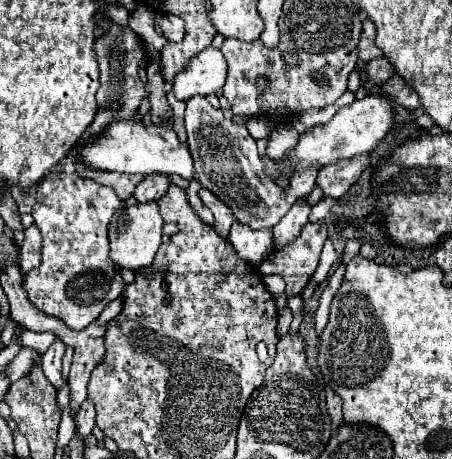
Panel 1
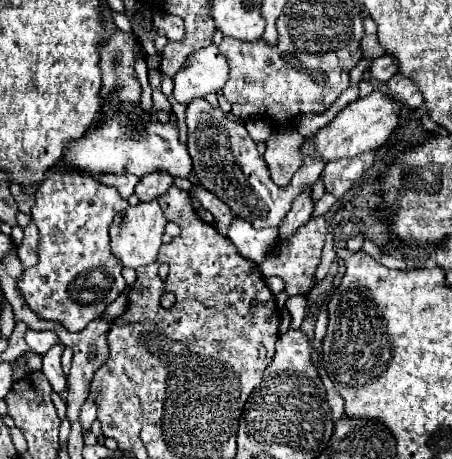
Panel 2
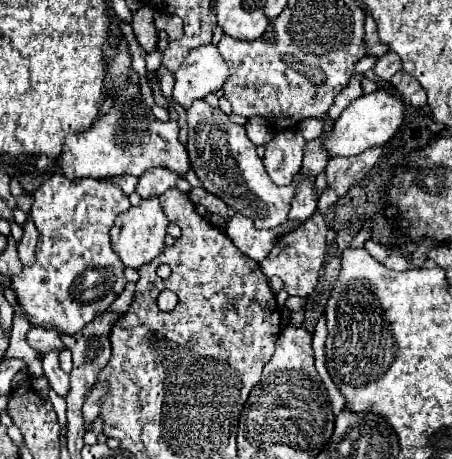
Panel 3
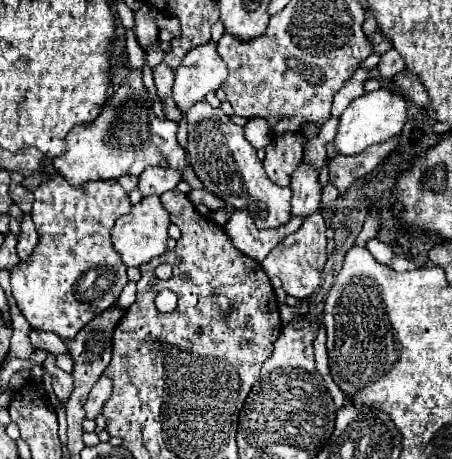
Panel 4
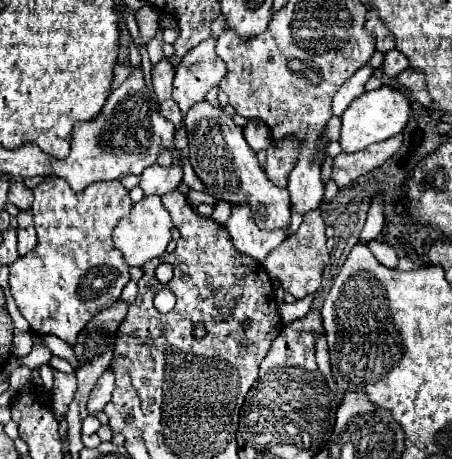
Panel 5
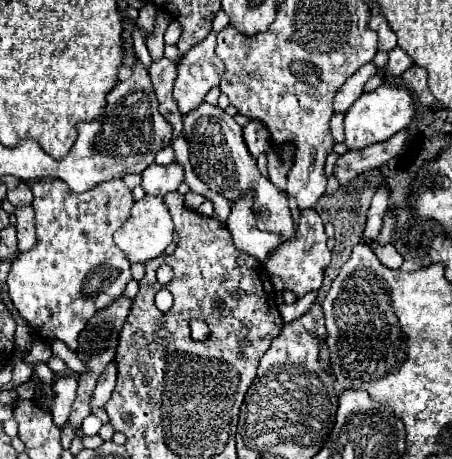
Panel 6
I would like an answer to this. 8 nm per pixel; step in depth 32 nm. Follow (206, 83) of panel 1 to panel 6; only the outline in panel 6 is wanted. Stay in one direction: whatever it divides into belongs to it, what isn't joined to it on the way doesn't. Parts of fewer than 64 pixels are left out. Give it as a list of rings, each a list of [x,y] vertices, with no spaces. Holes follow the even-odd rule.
[[[210,32],[200,44],[188,50],[178,64],[178,76],[174,82],[174,100],[182,114],[194,110],[212,86],[218,86],[224,72],[224,64],[214,52],[216,34]]]

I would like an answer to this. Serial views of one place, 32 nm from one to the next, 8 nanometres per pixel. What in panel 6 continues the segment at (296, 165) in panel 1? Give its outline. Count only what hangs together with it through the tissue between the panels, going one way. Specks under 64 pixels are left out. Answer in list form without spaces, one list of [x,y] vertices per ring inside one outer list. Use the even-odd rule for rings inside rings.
[[[382,84],[378,90],[362,94],[344,114],[344,146],[348,150],[358,150],[376,142],[384,142],[396,132],[404,130],[410,124],[412,114],[414,114],[414,104],[410,92],[406,88]]]

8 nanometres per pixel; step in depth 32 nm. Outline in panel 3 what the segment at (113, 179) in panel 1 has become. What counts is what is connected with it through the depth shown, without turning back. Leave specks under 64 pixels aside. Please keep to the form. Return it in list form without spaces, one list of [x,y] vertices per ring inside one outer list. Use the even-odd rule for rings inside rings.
[[[133,175],[114,176],[114,178],[104,178],[104,180],[110,184],[116,184],[124,192],[124,196],[130,196],[138,184],[138,178]]]

